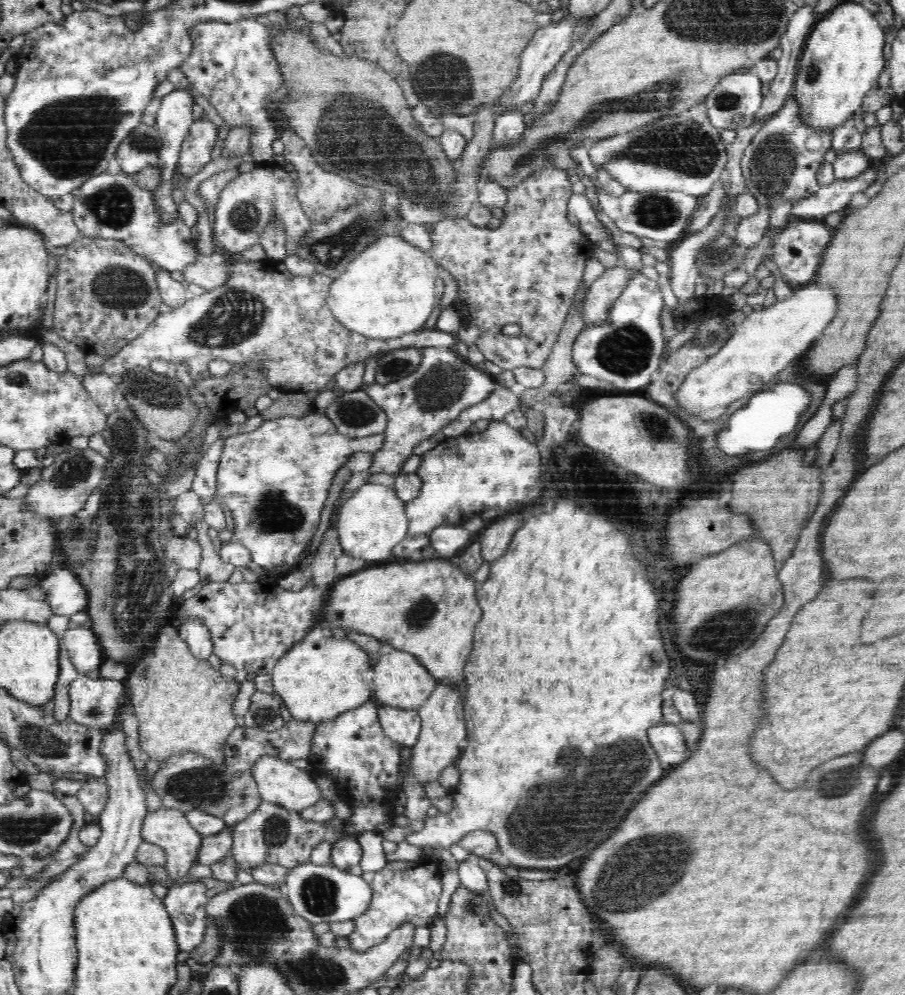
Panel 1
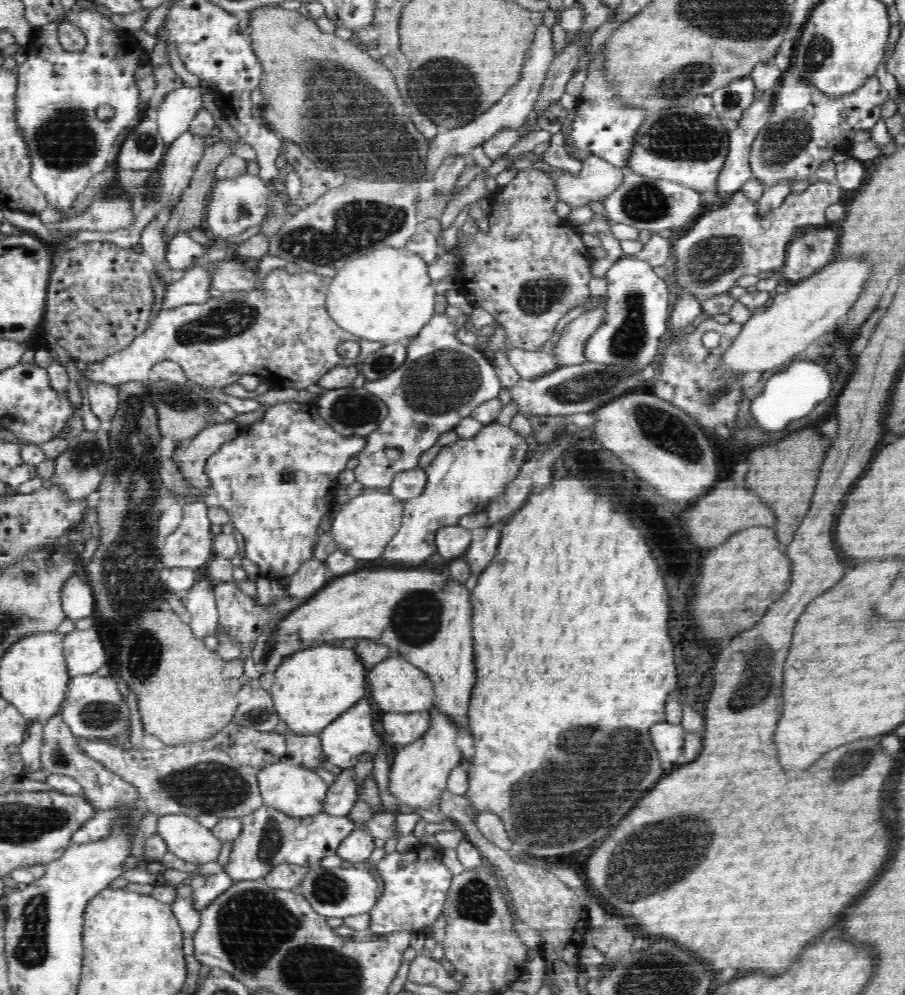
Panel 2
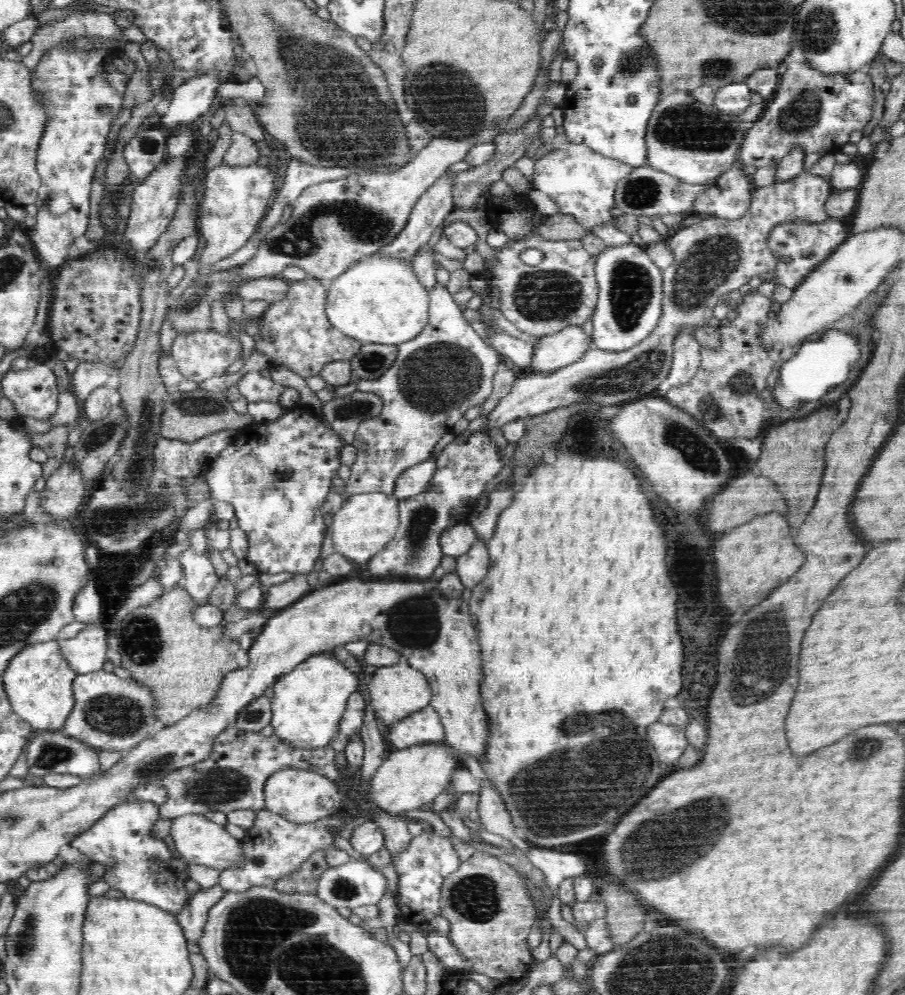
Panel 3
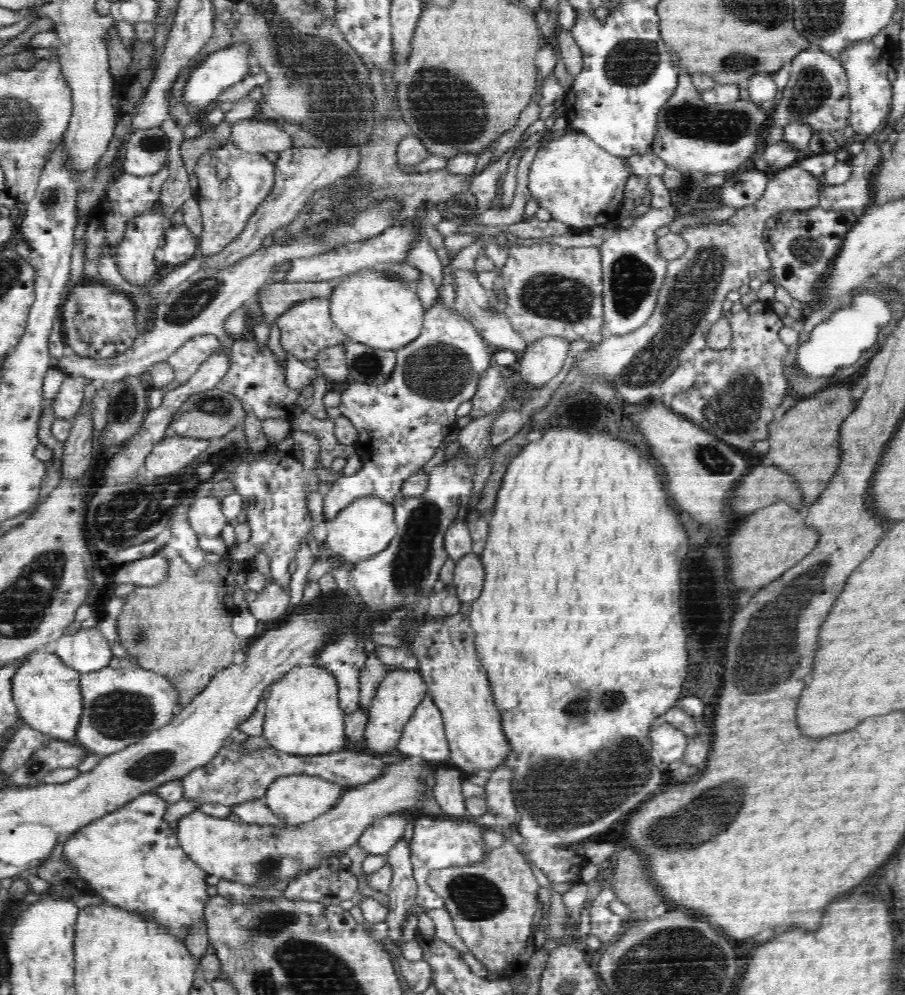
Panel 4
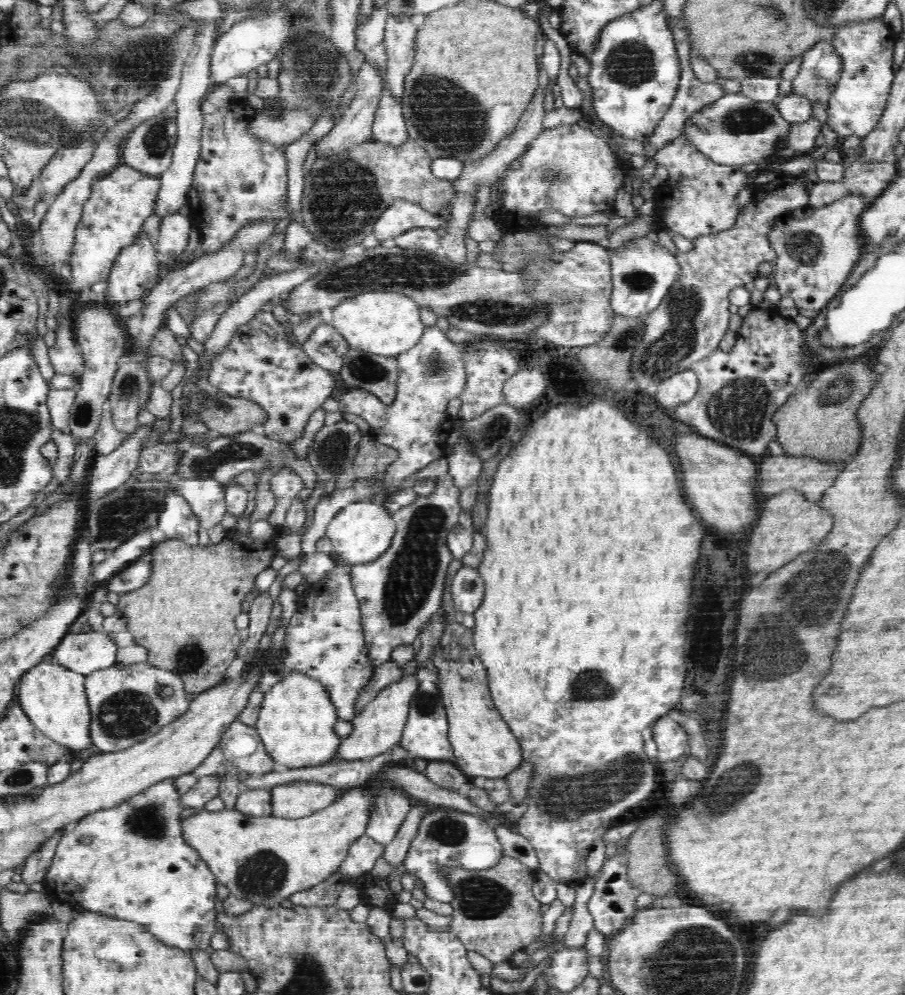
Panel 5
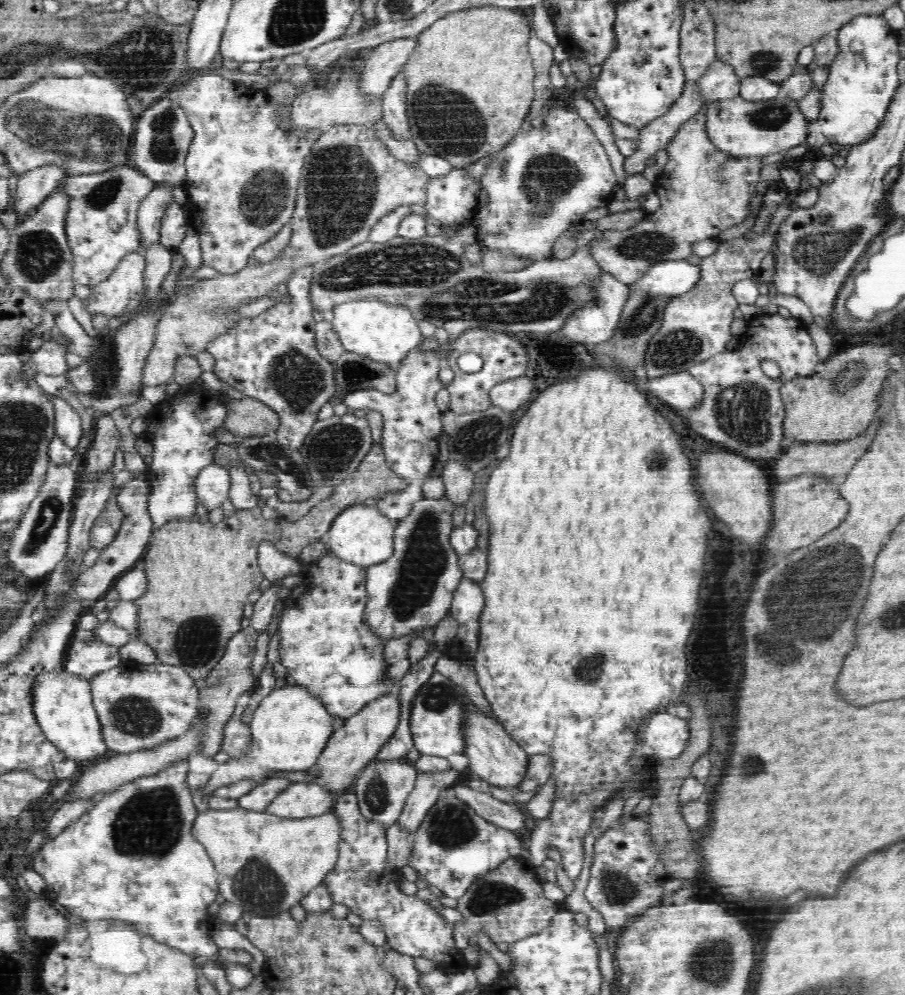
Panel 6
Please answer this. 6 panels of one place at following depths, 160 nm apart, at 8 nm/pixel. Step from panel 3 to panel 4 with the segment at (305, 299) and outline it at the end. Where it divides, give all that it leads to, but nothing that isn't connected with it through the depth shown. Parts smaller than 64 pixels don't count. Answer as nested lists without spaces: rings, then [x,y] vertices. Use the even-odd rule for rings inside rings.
[[[329,300],[304,301],[276,318],[276,326],[280,329],[282,348],[290,356],[294,356],[296,360],[306,363],[308,366],[313,366],[318,352],[329,347],[346,346],[351,341],[334,325],[329,304]]]

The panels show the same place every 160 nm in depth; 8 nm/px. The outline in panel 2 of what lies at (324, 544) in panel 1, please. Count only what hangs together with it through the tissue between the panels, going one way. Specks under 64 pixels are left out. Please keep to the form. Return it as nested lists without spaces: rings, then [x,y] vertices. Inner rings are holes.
[[[314,557],[306,561],[294,575],[289,577],[290,584],[286,586],[285,594],[294,599],[312,597],[327,585],[330,577],[326,561],[320,561]]]

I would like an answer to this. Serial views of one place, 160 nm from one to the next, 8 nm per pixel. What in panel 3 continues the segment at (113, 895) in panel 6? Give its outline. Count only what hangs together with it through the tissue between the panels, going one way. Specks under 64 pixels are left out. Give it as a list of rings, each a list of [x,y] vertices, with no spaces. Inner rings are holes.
[[[128,800],[127,803],[122,803],[111,809],[98,822],[95,822],[89,830],[83,831],[70,846],[78,849],[82,856],[86,856],[87,860],[108,864],[110,872],[105,872],[103,880],[108,882],[112,888],[122,891],[124,898],[156,906],[178,917],[189,906],[189,902],[193,898],[190,897],[188,890],[184,890],[184,882],[190,876],[188,876],[186,862],[184,860],[176,860],[172,856],[172,852],[166,848],[166,844],[162,840],[158,840],[158,836],[153,830],[160,818],[160,814],[161,806],[154,802]]]

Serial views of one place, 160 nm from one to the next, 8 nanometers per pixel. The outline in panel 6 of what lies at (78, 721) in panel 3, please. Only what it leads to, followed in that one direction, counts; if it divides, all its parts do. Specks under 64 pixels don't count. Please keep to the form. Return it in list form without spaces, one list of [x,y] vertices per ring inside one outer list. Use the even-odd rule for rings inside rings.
[[[126,661],[104,673],[98,673],[89,681],[93,707],[100,718],[106,746],[117,753],[136,753],[178,740],[192,728],[194,717],[198,716],[200,711],[200,690],[196,687],[196,681],[183,667],[160,662],[142,664]]]

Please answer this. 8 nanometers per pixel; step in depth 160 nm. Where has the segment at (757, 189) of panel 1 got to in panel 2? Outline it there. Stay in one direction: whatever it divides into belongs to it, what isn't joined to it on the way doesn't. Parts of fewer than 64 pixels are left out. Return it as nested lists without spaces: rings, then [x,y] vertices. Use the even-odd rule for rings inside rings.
[[[790,66],[784,73],[778,86],[778,92],[772,100],[770,118],[767,119],[766,126],[758,133],[758,136],[751,144],[749,165],[752,177],[757,178],[765,188],[776,186],[780,182],[808,182],[814,184],[817,181],[816,170],[822,162],[831,160],[834,154],[847,153],[854,142],[854,135],[858,130],[870,130],[878,120],[883,120],[880,116],[882,104],[889,99],[889,93],[881,85],[881,82],[871,75],[862,86],[846,94],[846,96],[828,96],[818,87],[804,79]]]

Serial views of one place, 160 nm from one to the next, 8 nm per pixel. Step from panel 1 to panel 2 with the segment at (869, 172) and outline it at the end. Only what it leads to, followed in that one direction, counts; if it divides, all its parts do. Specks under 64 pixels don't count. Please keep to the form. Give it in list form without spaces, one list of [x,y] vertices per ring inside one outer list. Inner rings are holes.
[[[817,180],[814,184],[810,184],[806,190],[798,194],[790,194],[788,195],[782,204],[778,206],[778,208],[772,208],[764,218],[760,218],[757,211],[757,201],[754,199],[750,199],[748,195],[744,194],[744,192],[736,191],[731,193],[725,203],[718,207],[709,210],[705,210],[703,214],[700,215],[700,220],[696,220],[696,224],[692,224],[692,228],[685,229],[685,235],[680,238],[676,238],[674,241],[674,256],[676,256],[676,266],[678,266],[678,270],[676,270],[676,280],[678,280],[678,284],[682,284],[682,286],[686,286],[690,293],[686,293],[686,295],[690,295],[692,299],[696,299],[699,303],[704,302],[704,300],[710,300],[710,298],[714,298],[716,294],[720,296],[722,292],[730,291],[730,288],[734,288],[736,286],[736,280],[740,278],[740,276],[746,276],[746,274],[754,274],[758,275],[762,271],[775,271],[778,273],[781,266],[785,265],[786,260],[786,247],[787,243],[792,240],[792,235],[794,232],[799,231],[804,233],[806,230],[811,230],[812,228],[817,228],[821,224],[824,224],[827,221],[825,217],[825,210],[828,206],[832,206],[832,204],[836,204],[836,202],[840,202],[842,198],[844,198],[844,189],[837,184],[833,184],[830,182],[824,182],[822,180]]]

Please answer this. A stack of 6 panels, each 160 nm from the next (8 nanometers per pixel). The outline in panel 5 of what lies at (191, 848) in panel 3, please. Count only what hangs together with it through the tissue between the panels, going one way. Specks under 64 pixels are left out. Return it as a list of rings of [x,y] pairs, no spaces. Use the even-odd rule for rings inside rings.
[[[362,788],[349,789],[347,794],[340,796],[333,803],[329,805],[326,809],[319,810],[318,812],[311,814],[307,817],[302,818],[278,818],[274,816],[258,818],[254,815],[242,814],[239,810],[222,810],[217,812],[208,812],[206,810],[201,810],[199,813],[185,818],[184,824],[182,825],[183,836],[186,843],[197,849],[198,854],[206,861],[209,866],[211,873],[215,876],[217,882],[221,882],[229,888],[229,892],[240,898],[241,900],[250,900],[255,906],[262,906],[267,909],[274,909],[276,907],[281,907],[282,900],[289,900],[293,897],[294,893],[300,893],[301,890],[308,890],[313,886],[320,885],[322,881],[325,881],[332,873],[336,873],[339,870],[339,866],[342,861],[346,858],[350,846],[361,838],[365,836],[365,831],[367,830],[367,818],[369,812],[372,808],[372,795],[370,795],[370,790],[363,790]]]

